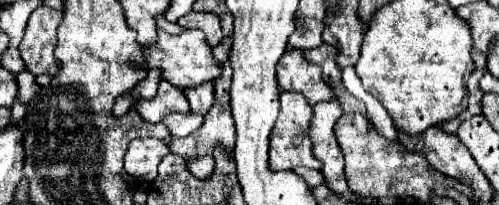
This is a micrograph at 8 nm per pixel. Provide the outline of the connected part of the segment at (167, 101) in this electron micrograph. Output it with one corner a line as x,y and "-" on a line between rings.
161,80
157,96
153,100
141,100
137,104
137,112
147,122
161,122
167,114
189,112
189,102
185,100
185,92
181,88
173,88
173,84

